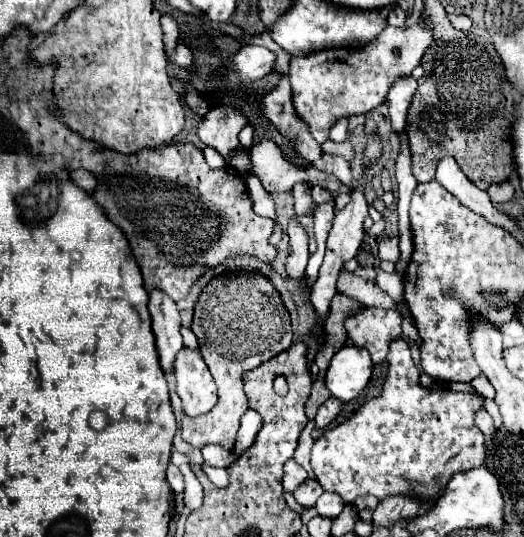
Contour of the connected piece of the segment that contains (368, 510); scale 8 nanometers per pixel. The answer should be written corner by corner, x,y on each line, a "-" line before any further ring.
357,497
357,501
353,501
353,505
357,507
359,515
363,517
371,517
371,513
375,511
375,507
379,505
379,501
375,497

